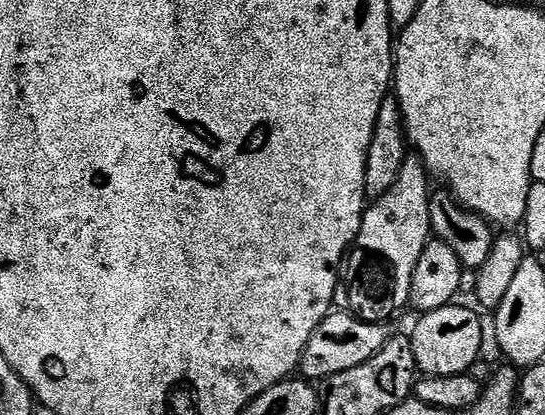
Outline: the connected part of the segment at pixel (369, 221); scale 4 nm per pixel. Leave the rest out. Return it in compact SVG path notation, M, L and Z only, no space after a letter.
M408 156L395 183L364 209L363 223L359 229L363 246L371 246L371 250L383 250L383 254L395 262L395 270L399 270L399 290L408 299L411 297L413 268L417 268L417 260L421 260L421 252L432 237L429 212L431 199L427 182L429 175L426 166L418 157Z

